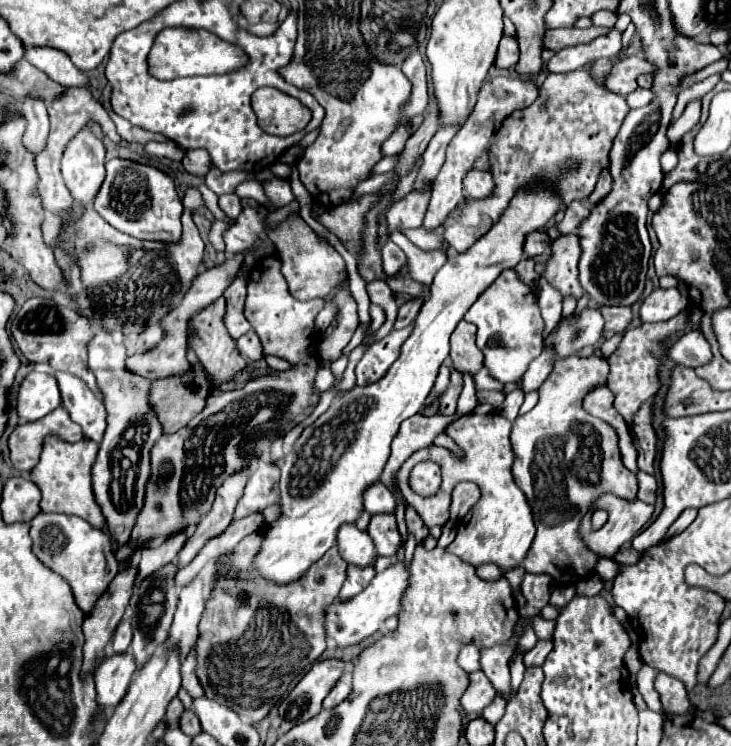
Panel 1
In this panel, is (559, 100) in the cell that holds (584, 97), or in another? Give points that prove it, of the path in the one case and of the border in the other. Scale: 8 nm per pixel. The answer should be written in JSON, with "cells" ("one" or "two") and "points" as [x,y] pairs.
{"cells":"one","points":[[571,97]]}

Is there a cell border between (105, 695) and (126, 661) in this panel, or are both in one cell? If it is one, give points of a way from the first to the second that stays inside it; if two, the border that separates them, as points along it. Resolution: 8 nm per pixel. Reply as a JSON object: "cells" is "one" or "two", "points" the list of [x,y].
{"cells":"one","points":[[106,679],[115,662]]}

